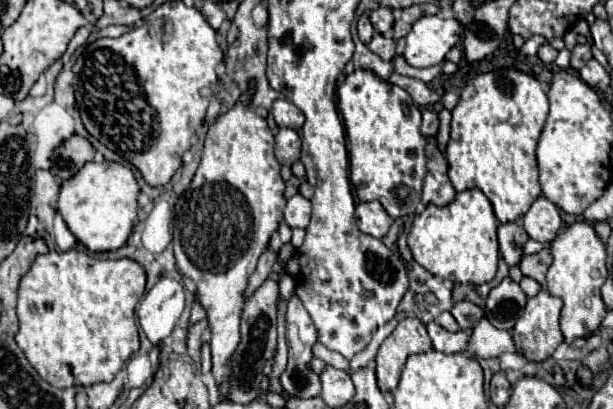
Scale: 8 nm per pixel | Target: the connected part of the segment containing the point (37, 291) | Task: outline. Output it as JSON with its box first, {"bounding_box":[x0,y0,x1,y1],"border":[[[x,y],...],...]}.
{"bounding_box":[17,251,145,387],"border":[[[49,251],[37,255],[31,269],[19,283],[19,333],[17,345],[23,349],[31,367],[51,383],[53,387],[95,385],[111,381],[123,363],[139,351],[139,329],[135,317],[135,305],[145,293],[145,269],[133,259],[97,259],[83,251]]]}

